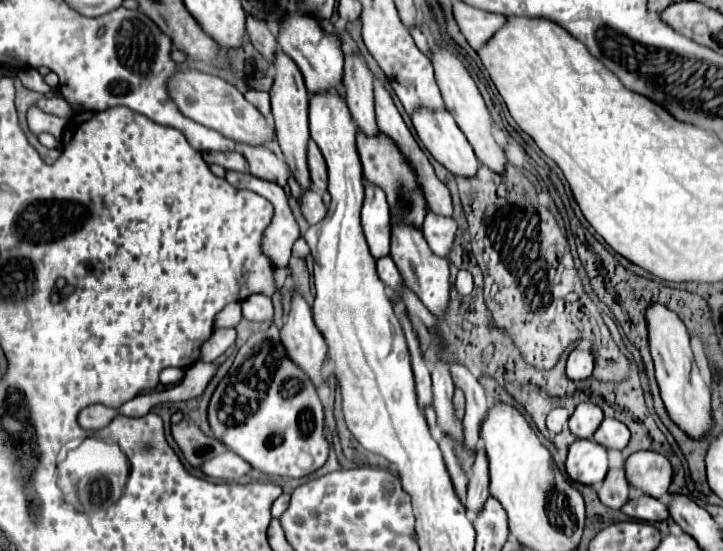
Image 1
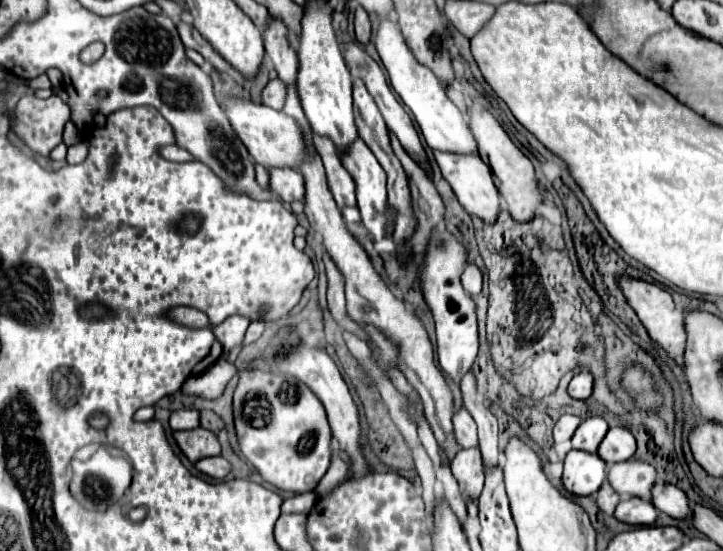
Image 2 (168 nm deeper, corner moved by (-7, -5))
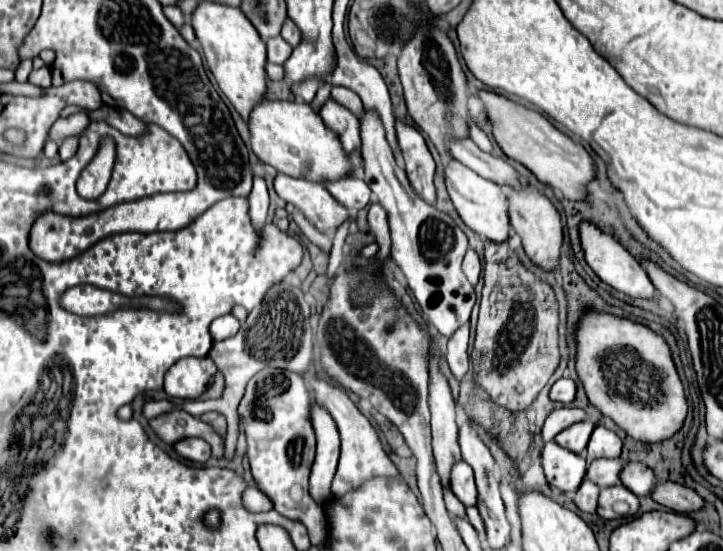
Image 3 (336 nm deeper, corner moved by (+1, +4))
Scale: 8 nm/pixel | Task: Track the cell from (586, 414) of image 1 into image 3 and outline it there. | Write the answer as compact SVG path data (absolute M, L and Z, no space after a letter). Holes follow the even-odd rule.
M584 420L584 422L578 422L578 424L562 430L562 432L554 438L554 442L556 442L558 446L574 452L574 454L584 454L592 430L594 430L594 424L592 424L590 420Z

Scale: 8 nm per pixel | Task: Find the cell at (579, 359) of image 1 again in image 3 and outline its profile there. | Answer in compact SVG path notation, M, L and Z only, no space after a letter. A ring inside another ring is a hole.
M560 378L550 388L550 400L554 400L554 402L568 404L574 400L574 394L576 394L576 384L570 378Z

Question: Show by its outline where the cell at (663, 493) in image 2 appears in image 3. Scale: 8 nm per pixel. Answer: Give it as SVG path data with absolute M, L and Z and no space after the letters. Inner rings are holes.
M626 462L620 472L620 482L628 490L632 490L636 496L648 496L654 488L654 474L652 470L642 462Z

